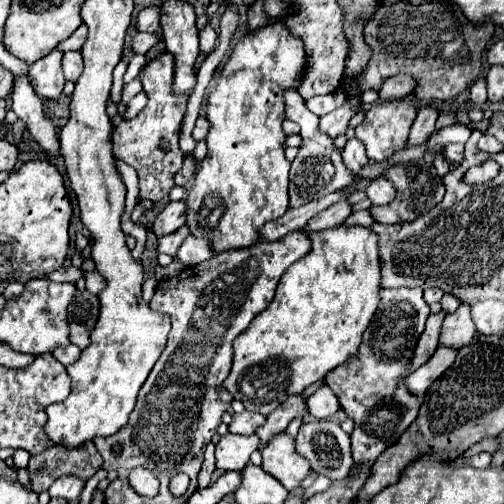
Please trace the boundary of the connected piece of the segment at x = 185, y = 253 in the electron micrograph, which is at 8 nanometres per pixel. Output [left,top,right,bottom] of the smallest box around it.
[178,236,214,266]

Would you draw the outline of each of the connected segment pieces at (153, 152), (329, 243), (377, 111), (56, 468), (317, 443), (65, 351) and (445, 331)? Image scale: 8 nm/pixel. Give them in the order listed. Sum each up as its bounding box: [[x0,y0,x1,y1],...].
[[112,52,188,202],[224,226,380,414],[356,100,414,162],[28,442,102,492],[296,420,352,480],[52,344,82,366],[440,304,476,348]]

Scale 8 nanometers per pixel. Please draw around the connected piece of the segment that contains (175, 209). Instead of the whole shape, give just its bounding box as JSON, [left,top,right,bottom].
[152,202,186,238]

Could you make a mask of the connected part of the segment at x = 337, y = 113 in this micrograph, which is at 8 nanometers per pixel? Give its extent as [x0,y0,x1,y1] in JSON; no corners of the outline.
[320,96,362,138]

